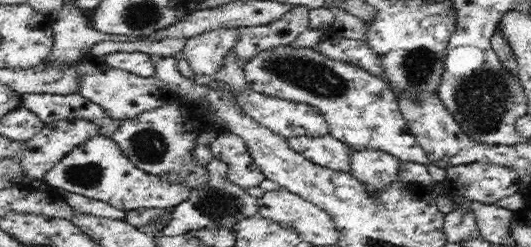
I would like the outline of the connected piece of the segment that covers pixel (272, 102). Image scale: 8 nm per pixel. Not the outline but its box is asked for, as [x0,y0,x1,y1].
[236,89,329,140]

